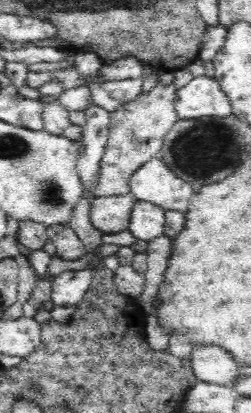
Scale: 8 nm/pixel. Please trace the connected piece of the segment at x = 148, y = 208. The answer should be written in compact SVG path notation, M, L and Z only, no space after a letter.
M137 201L137 203L133 209L128 231L147 242L164 235L166 210L149 202Z

